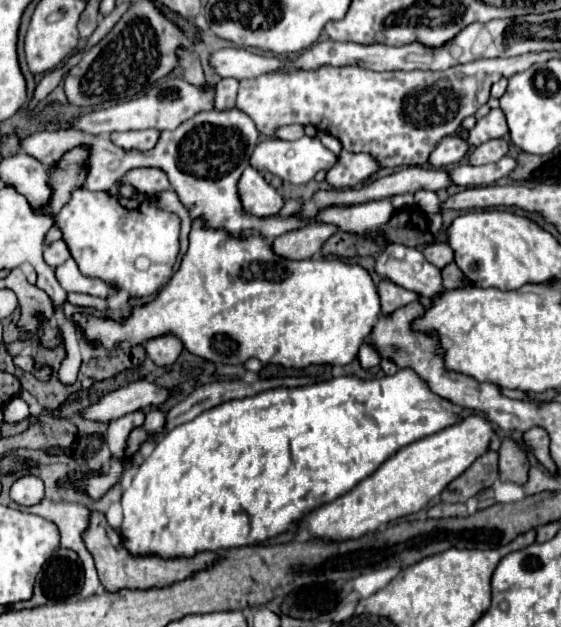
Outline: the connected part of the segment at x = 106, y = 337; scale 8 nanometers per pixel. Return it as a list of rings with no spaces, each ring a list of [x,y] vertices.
[[[196,218],[192,222],[192,230],[190,230],[190,248],[182,260],[180,270],[170,278],[170,282],[156,294],[154,302],[146,304],[146,306],[138,306],[132,310],[132,316],[128,320],[124,320],[122,324],[110,318],[96,318],[90,314],[76,314],[74,322],[80,326],[80,332],[86,338],[92,340],[100,340],[102,348],[106,350],[114,350],[116,344],[128,342],[128,344],[144,344],[150,338],[162,336],[162,334],[176,334],[178,338],[182,338],[184,348],[196,356],[202,356],[210,362],[222,362],[222,364],[244,364],[248,358],[258,358],[262,362],[268,364],[278,364],[284,368],[306,368],[310,364],[330,364],[330,366],[346,366],[350,364],[356,354],[360,344],[364,342],[364,338],[372,332],[376,320],[380,318],[382,310],[380,310],[380,296],[378,296],[378,288],[370,276],[368,270],[364,270],[358,264],[346,264],[340,258],[308,258],[308,260],[286,260],[282,256],[276,256],[272,252],[270,242],[264,236],[258,234],[232,234],[224,228],[206,228],[204,218]]]

